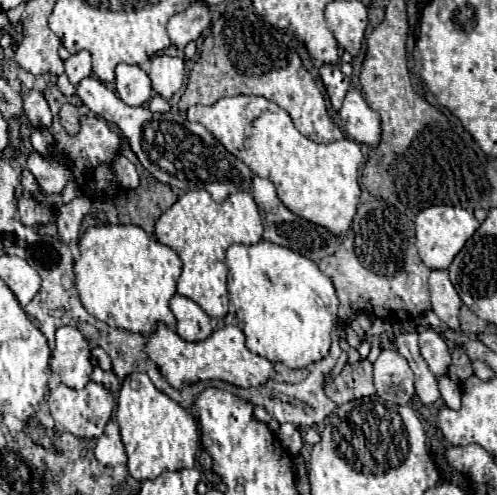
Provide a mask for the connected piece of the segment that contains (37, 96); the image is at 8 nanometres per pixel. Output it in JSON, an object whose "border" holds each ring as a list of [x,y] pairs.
{"border":[[[32,89],[32,91],[26,91],[22,99],[24,99],[24,113],[30,119],[30,123],[34,127],[48,127],[52,115],[50,115],[50,107],[48,107],[44,95],[40,91]]]}

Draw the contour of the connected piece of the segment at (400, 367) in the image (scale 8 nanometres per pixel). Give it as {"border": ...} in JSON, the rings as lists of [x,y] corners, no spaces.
{"border":[[[396,349],[382,351],[374,361],[374,387],[378,397],[388,403],[408,405],[412,401],[414,373]]]}

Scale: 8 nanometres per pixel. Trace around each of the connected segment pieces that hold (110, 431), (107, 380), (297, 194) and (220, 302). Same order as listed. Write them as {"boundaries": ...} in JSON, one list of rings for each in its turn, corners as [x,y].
{"boundaries":[[[[110,421],[104,429],[104,435],[96,441],[94,455],[100,465],[104,467],[116,467],[116,465],[126,465],[126,451],[120,439],[120,431],[116,421]]],[[[96,367],[94,373],[92,373],[92,381],[96,381],[96,383],[104,385],[106,389],[110,389],[110,393],[112,393],[114,397],[116,397],[118,391],[120,391],[120,381],[118,381],[118,377],[116,377],[112,371],[102,371],[100,367]]],[[[254,95],[224,97],[210,107],[196,105],[186,111],[190,121],[204,125],[236,159],[244,161],[258,177],[268,177],[280,201],[298,217],[344,235],[360,203],[360,169],[364,155],[352,139],[320,145],[308,141],[292,123],[290,115],[276,103]]],[[[188,191],[156,221],[156,237],[162,245],[172,247],[184,267],[178,279],[178,295],[198,303],[210,317],[222,319],[228,313],[226,289],[226,249],[234,243],[254,245],[262,239],[262,221],[258,207],[248,191],[236,191],[226,201],[216,203],[208,191]]]]}

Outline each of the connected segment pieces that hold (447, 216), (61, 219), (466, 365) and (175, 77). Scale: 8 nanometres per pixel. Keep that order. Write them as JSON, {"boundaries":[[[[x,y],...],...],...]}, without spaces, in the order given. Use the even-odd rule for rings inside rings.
{"boundaries":[[[[432,205],[428,209],[422,209],[414,221],[416,229],[416,247],[418,255],[430,269],[448,269],[452,259],[458,255],[458,251],[464,247],[464,243],[474,235],[474,231],[480,227],[474,213],[452,207],[452,205]]],[[[76,197],[74,201],[58,207],[56,215],[56,227],[58,227],[58,239],[64,245],[76,243],[78,241],[78,229],[82,217],[90,211],[90,199],[86,197]]],[[[452,347],[452,365],[450,365],[448,377],[454,379],[456,383],[464,383],[466,379],[472,377],[470,359],[468,359],[464,347]]],[[[156,55],[152,59],[152,69],[150,69],[152,89],[164,99],[170,99],[176,91],[180,91],[180,87],[184,85],[184,77],[186,77],[184,59],[168,55]]]]}

